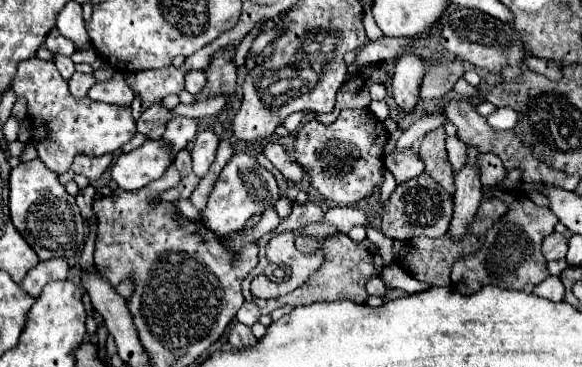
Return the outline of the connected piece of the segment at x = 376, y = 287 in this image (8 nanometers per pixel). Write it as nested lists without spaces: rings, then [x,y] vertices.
[[[369,277],[367,279],[367,293],[369,295],[377,295],[377,297],[383,297],[385,295],[385,283],[381,281],[381,277]]]

